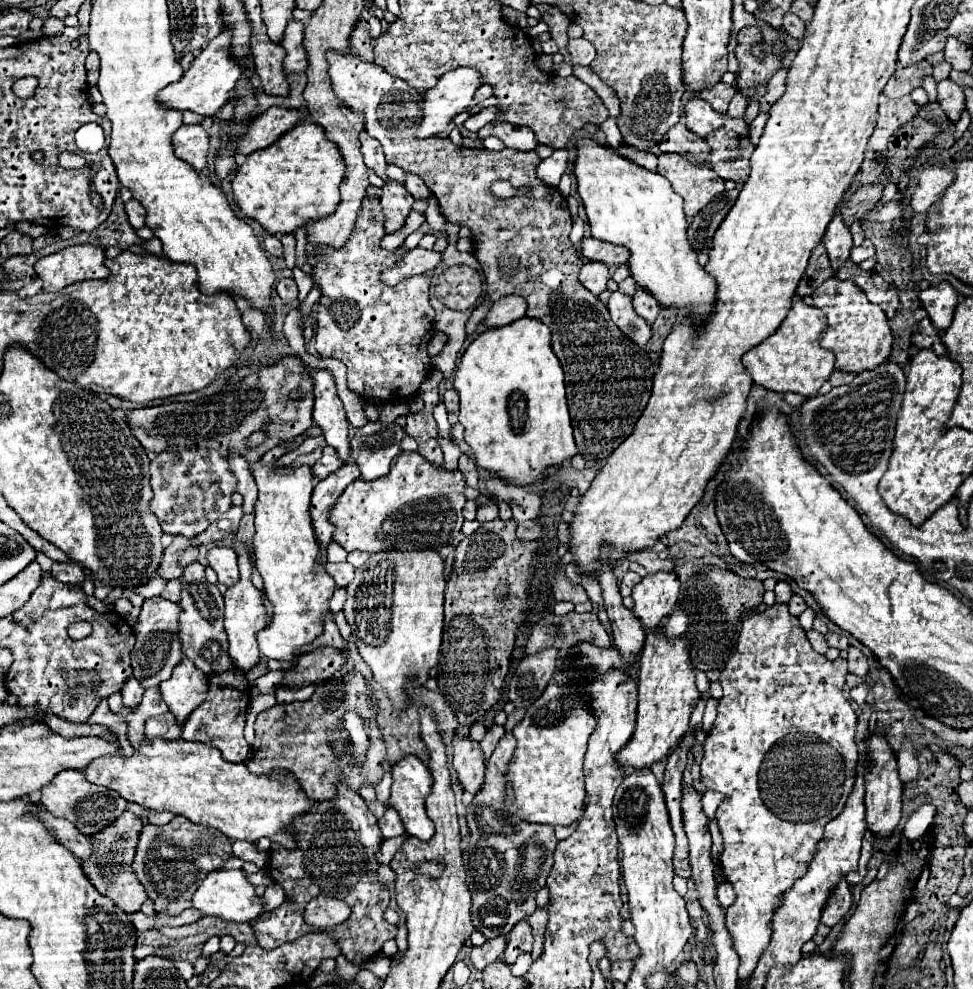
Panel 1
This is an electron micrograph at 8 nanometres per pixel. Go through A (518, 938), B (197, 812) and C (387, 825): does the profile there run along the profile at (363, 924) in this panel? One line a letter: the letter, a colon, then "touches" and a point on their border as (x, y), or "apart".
A: apart
B: touches (291, 824)
C: touches (379, 829)

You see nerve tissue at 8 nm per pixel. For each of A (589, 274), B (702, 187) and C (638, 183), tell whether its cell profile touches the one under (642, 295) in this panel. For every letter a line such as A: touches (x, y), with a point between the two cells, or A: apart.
A: apart
B: apart
C: touches (651, 294)

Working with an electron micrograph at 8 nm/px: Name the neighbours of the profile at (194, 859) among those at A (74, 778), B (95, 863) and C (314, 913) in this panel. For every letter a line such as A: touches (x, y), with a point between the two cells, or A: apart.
A: apart
B: touches (133, 867)
C: apart

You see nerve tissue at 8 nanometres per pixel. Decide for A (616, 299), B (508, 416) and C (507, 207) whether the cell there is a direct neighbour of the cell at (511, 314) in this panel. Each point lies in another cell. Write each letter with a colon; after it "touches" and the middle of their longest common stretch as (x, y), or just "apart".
A: apart
B: touches (507, 323)
C: touches (513, 294)

